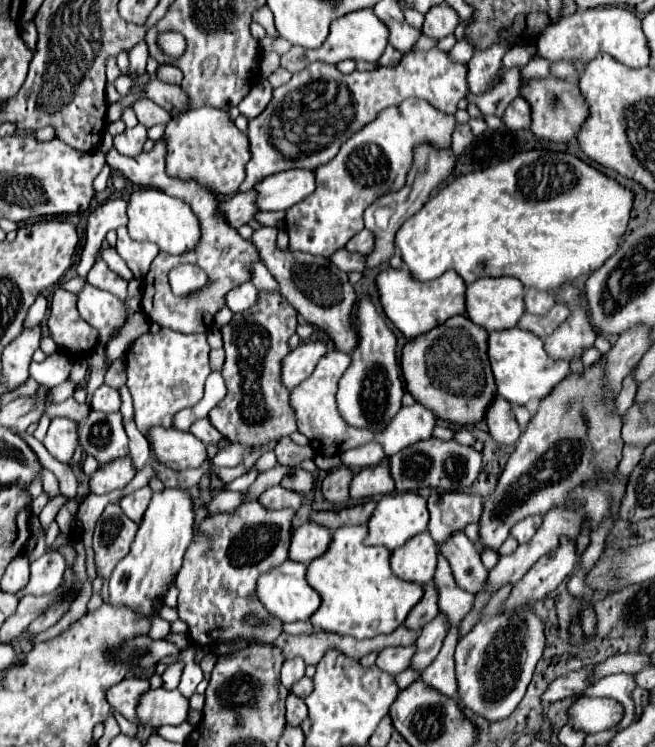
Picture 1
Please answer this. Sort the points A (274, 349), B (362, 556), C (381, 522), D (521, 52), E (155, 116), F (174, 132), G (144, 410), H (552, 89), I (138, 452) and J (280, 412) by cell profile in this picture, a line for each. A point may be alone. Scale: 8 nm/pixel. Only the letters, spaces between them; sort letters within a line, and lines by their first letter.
A J
B
C
D
E
F
G
H
I

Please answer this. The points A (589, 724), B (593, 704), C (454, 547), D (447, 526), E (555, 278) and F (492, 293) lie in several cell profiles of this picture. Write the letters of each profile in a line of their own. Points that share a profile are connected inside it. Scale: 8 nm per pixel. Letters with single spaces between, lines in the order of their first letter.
A B
C
D
E
F

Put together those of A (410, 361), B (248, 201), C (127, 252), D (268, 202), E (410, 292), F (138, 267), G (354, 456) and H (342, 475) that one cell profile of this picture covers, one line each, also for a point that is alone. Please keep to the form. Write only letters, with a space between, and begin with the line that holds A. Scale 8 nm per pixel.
A
B
C F
D
E
G
H

